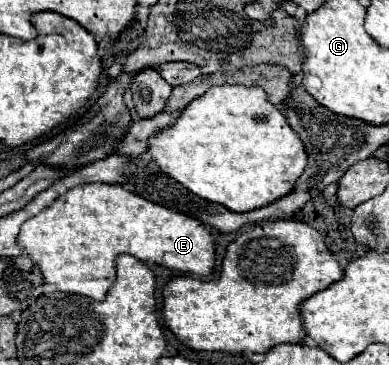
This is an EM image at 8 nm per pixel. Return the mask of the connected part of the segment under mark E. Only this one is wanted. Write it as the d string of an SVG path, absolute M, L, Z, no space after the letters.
M83 184L75 186L63 196L57 196L49 208L41 210L37 216L23 222L17 236L17 246L33 260L41 270L43 282L51 282L61 292L81 294L91 300L103 300L107 288L115 280L115 258L119 254L131 254L143 262L161 264L171 270L207 276L215 266L215 248L211 234L197 220L183 216L181 212L153 204L123 186L113 184Z

